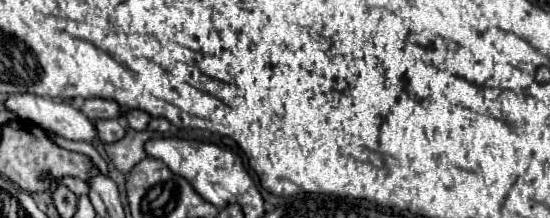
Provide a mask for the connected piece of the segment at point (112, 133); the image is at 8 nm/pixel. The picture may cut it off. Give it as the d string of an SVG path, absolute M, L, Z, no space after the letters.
M95 120L93 124L101 142L115 142L125 136L125 128L117 120Z

